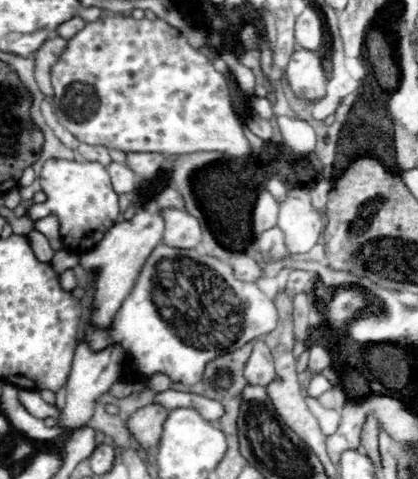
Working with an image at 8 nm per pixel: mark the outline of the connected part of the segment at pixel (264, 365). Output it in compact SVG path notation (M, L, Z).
M255 341L253 351L245 363L243 375L247 383L251 385L269 385L275 377L275 367L273 367L273 357L271 351L265 347L263 341Z

